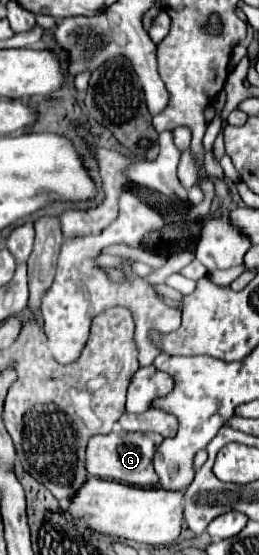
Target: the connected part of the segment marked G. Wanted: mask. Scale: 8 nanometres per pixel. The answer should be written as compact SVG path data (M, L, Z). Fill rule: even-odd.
M111 432L105 436L93 436L87 446L87 472L97 478L115 480L131 486L157 486L157 474L153 470L153 454L163 442L161 434L141 432Z

